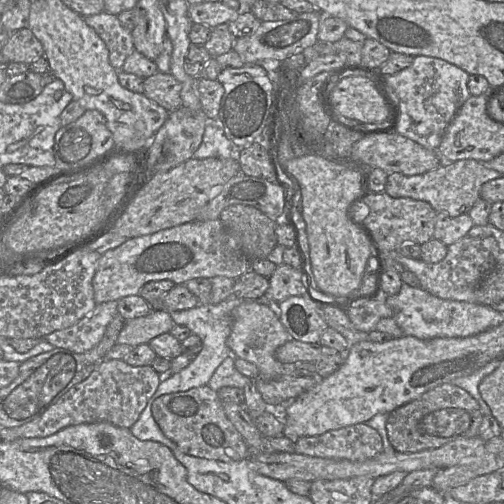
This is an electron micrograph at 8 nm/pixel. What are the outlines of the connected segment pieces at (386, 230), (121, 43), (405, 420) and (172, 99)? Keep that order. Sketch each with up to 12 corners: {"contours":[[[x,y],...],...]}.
{"contours":[[[370,192],[365,225],[385,268],[420,288],[397,261],[403,242],[434,237],[437,212],[426,201]],[[104,11],[83,18],[121,71],[134,50],[131,31]],[[446,383],[388,413],[396,451],[477,437],[483,417]],[[158,72],[143,94],[172,112],[182,107],[181,83]]]}

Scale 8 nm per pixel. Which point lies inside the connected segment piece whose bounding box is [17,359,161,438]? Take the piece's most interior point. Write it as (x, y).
(115, 392)

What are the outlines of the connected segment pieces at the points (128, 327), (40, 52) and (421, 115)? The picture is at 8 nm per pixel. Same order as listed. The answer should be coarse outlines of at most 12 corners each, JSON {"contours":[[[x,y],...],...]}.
{"contours":[[[165,309],[125,321],[117,343],[136,347],[176,325]],[[29,28],[10,34],[1,53],[9,62],[44,56]],[[415,56],[375,73],[396,107],[395,130],[437,151],[471,96],[469,74]]]}

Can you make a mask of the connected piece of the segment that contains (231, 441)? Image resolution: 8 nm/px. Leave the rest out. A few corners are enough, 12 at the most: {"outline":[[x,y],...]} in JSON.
{"outline":[[209,385],[158,397],[152,414],[185,454],[224,462],[250,448]]}

